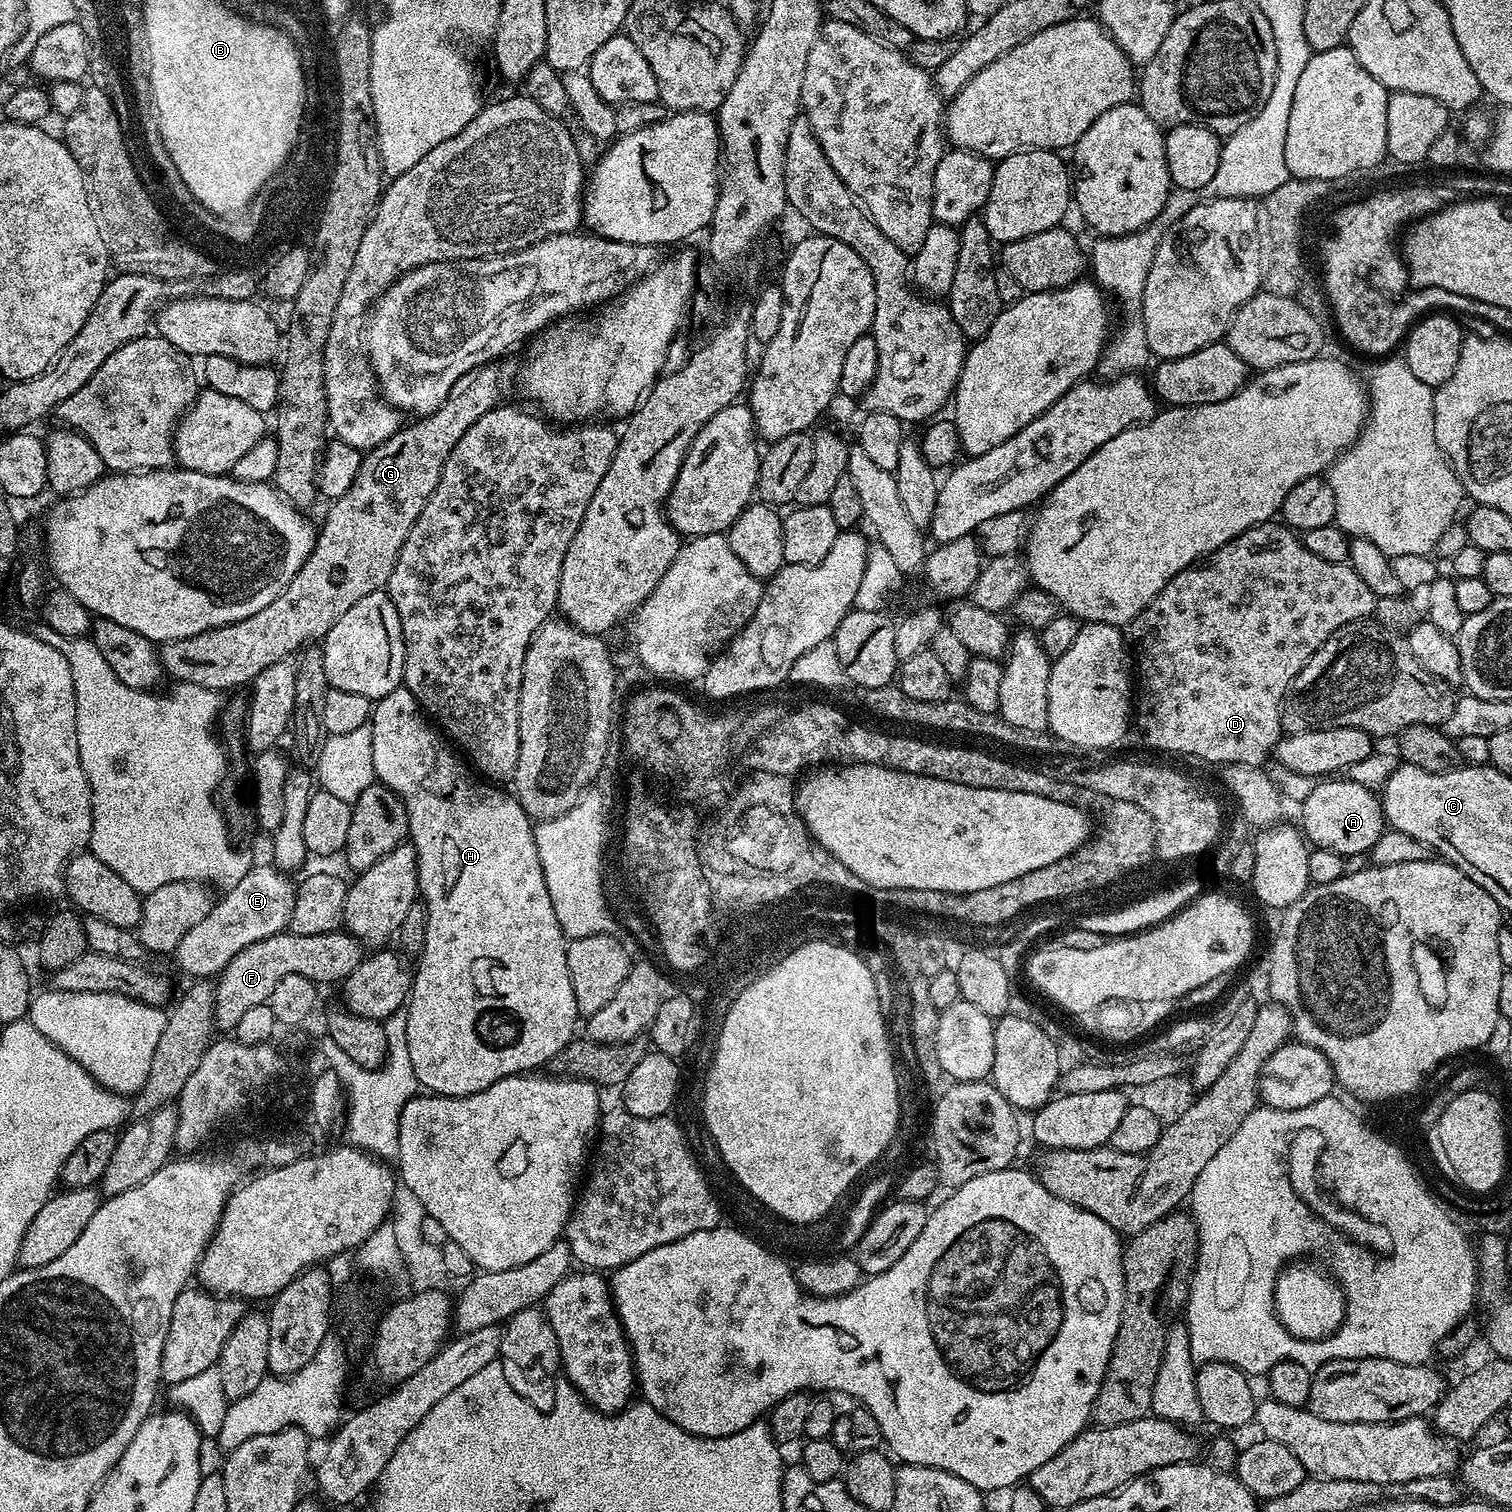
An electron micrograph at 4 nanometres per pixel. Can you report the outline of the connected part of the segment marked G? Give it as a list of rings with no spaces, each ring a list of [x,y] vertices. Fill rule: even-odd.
[[[500,358],[495,362],[482,365],[481,368],[475,368],[466,374],[462,374],[462,378],[458,378],[458,382],[454,382],[452,393],[448,395],[446,402],[442,402],[442,406],[438,406],[438,410],[434,410],[428,416],[413,419],[411,421],[413,424],[409,428],[408,425],[401,427],[400,431],[394,433],[390,438],[386,438],[386,442],[382,442],[377,448],[367,449],[366,455],[361,459],[358,474],[350,485],[350,490],[346,490],[346,494],[342,494],[342,498],[331,501],[327,505],[329,508],[328,513],[324,516],[324,528],[322,524],[322,527],[317,531],[316,544],[312,548],[312,553],[308,556],[308,561],[300,567],[298,574],[290,582],[290,586],[286,586],[286,590],[282,594],[278,594],[278,598],[274,598],[274,602],[270,602],[270,606],[258,610],[258,614],[250,614],[250,618],[242,618],[233,624],[227,624],[221,628],[211,628],[202,634],[194,634],[194,638],[171,640],[170,643],[163,645],[159,649],[159,654],[160,664],[163,666],[165,673],[169,677],[173,676],[173,681],[194,683],[195,686],[208,687],[215,690],[236,688],[239,684],[251,685],[255,677],[266,670],[268,666],[273,666],[279,660],[287,661],[292,656],[290,655],[291,652],[293,654],[299,653],[303,646],[309,645],[311,642],[323,641],[324,635],[334,626],[334,622],[338,622],[338,618],[342,618],[342,614],[346,614],[346,610],[350,610],[350,606],[355,606],[361,598],[366,598],[366,594],[374,594],[375,592],[387,589],[388,579],[394,570],[394,562],[398,562],[398,554],[414,526],[414,522],[418,522],[418,514],[422,514],[422,506],[426,506],[430,494],[434,494],[434,486],[438,486],[438,478],[442,474],[442,466],[446,466],[446,458],[450,458],[450,450],[454,450],[454,446],[458,446],[458,438],[462,438],[462,434],[466,434],[466,430],[470,430],[470,426],[474,426],[474,422],[478,422],[478,418],[482,418],[482,414],[486,414],[490,409],[497,407],[503,401],[500,399],[503,398],[504,391],[511,384],[513,387],[514,368],[512,372],[511,366],[506,361],[507,359]]]

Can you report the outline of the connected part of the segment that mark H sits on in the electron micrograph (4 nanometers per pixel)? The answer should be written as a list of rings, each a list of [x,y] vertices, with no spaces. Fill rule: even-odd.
[[[403,686],[395,688],[390,694],[375,701],[370,727],[376,780],[386,785],[401,800],[408,815],[407,839],[416,851],[420,883],[418,896],[426,910],[426,942],[424,949],[418,953],[417,960],[420,961],[414,964],[412,986],[406,1001],[406,1041],[419,1087],[437,1096],[469,1096],[486,1090],[494,1082],[507,1076],[519,1076],[543,1069],[554,1058],[554,1054],[563,1050],[577,1035],[578,1013],[574,1002],[574,986],[570,986],[570,970],[566,966],[568,940],[558,926],[558,918],[554,918],[554,906],[550,906],[550,890],[546,890],[546,878],[542,874],[542,862],[538,858],[533,823],[511,791],[503,792],[500,789],[503,787],[485,782],[474,774],[473,769],[463,759],[460,761],[448,749],[449,741],[429,723],[410,689]]]

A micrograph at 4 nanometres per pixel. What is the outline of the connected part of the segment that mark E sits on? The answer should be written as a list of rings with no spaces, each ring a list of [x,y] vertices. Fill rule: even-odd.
[[[268,862],[258,865],[257,868],[256,865],[249,867],[242,882],[238,882],[238,886],[227,889],[221,895],[224,897],[221,900],[219,897],[213,903],[210,914],[206,914],[206,918],[202,918],[202,922],[198,922],[198,926],[192,927],[182,938],[182,942],[178,942],[174,953],[177,966],[188,975],[188,978],[215,978],[230,962],[230,958],[234,958],[234,954],[246,950],[246,946],[254,946],[254,942],[262,942],[262,938],[270,938],[274,934],[285,931],[292,922],[292,910],[298,891],[294,880],[292,884],[292,879],[289,873],[281,872],[279,868]]]

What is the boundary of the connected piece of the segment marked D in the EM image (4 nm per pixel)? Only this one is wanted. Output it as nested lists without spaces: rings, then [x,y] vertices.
[[[1283,522],[1256,524],[1250,530],[1235,536],[1216,552],[1210,552],[1199,563],[1189,566],[1166,586],[1134,617],[1130,625],[1131,643],[1134,645],[1134,664],[1138,669],[1138,691],[1134,696],[1134,724],[1140,727],[1139,735],[1146,742],[1158,744],[1163,748],[1175,748],[1180,751],[1196,752],[1208,759],[1228,760],[1231,764],[1263,765],[1263,760],[1273,755],[1276,744],[1282,738],[1280,726],[1280,708],[1288,687],[1294,682],[1298,670],[1320,649],[1322,642],[1347,624],[1356,620],[1367,620],[1376,611],[1378,597],[1372,593],[1370,586],[1358,578],[1356,571],[1349,563],[1326,562],[1306,550],[1303,539]]]

